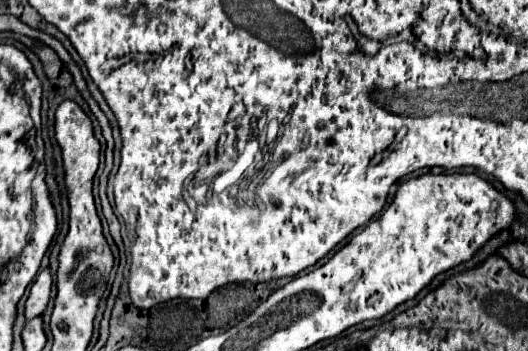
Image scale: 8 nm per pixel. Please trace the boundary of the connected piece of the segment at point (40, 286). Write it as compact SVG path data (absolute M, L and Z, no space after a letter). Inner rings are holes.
M46 268L36 276L36 282L26 300L26 320L32 320L34 316L40 316L46 310L50 292L52 292L52 274L50 268Z

